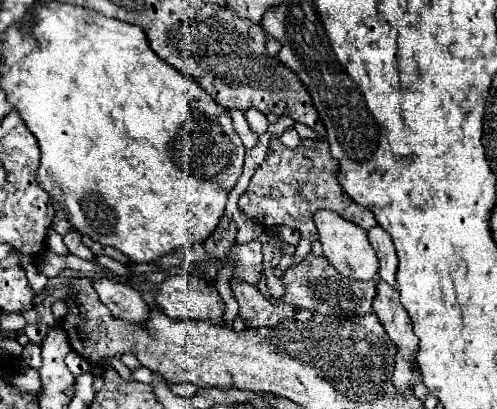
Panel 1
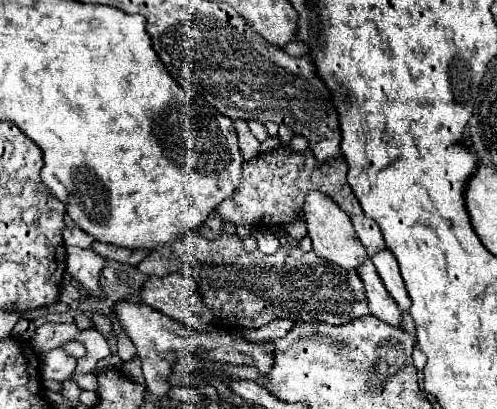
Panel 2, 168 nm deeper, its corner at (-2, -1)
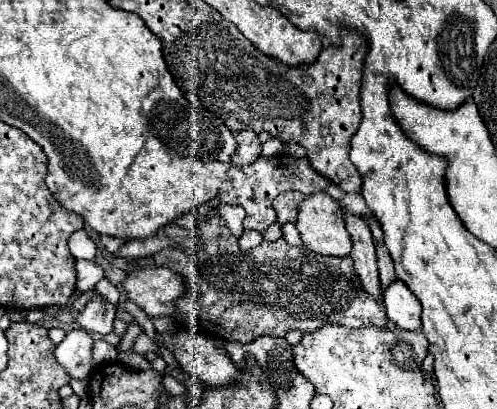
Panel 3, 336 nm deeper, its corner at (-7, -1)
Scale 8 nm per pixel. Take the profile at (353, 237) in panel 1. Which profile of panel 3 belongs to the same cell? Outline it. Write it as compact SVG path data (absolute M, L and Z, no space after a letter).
M315 192L307 196L301 206L299 206L299 216L297 216L297 230L301 232L303 244L323 256L349 256L353 250L353 240L351 234L345 228L345 214L337 200L333 200L327 192Z

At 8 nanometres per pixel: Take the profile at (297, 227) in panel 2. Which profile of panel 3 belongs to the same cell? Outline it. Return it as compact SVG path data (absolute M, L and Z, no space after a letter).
M287 192L287 194L279 194L279 198L275 198L275 210L277 210L277 222L283 226L287 222L297 222L297 208L303 202L303 194L301 192Z

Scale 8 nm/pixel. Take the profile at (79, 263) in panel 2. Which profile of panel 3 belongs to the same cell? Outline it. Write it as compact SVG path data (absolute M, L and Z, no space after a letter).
M95 292L95 296L87 302L85 310L81 312L77 324L81 328L91 330L91 332L97 332L97 334L109 334L113 330L115 312L117 312L117 306L111 304L99 292Z

